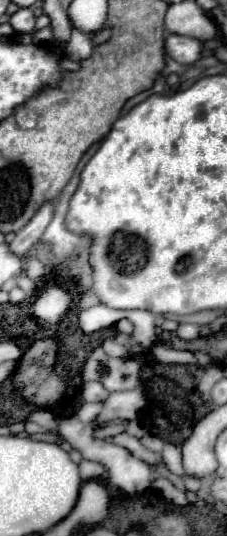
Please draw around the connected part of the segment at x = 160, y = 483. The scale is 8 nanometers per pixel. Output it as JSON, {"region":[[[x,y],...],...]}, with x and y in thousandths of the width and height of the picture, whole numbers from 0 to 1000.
{"region":[[[692,888],[692,892],[674,892],[674,899],[665,899],[665,910],[683,910],[683,914],[700,914],[709,922],[718,922],[718,929],[736,933],[736,937],[753,937],[753,940],[771,940],[771,944],[824,944],[833,940],[833,933],[824,933],[824,925],[789,914],[789,910],[771,910],[736,892],[718,892],[718,888]]]}

